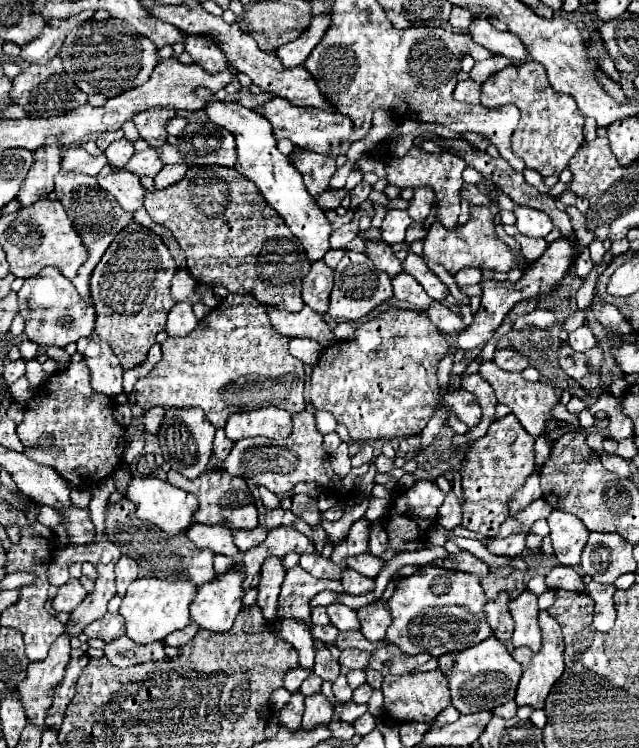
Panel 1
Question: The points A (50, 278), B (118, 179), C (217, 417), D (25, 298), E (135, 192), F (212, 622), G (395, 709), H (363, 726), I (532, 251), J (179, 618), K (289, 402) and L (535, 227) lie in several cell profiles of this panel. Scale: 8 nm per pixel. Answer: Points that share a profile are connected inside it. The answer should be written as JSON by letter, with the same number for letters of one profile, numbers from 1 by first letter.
{"A":1,"B":2,"C":3,"D":1,"E":2,"F":4,"G":5,"H":6,"I":7,"J":8,"K":3,"L":9}

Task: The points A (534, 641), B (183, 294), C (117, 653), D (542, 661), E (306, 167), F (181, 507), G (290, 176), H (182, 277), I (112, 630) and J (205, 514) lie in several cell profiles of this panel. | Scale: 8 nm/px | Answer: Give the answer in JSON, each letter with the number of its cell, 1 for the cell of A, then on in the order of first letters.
{"A":1,"B":2,"C":3,"D":4,"E":5,"F":6,"G":7,"H":2,"I":8,"J":9}

